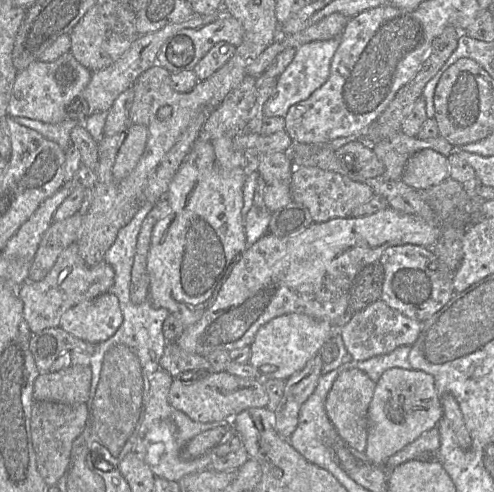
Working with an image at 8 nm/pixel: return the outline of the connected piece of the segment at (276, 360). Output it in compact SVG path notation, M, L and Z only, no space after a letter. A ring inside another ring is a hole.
M289 313L273 318L262 325L250 345L249 363L258 370L259 379L284 379L297 373L315 355L333 333L334 325L306 314Z

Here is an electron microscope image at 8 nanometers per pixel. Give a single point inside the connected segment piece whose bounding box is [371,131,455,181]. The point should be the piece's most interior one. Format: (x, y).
(394, 153)

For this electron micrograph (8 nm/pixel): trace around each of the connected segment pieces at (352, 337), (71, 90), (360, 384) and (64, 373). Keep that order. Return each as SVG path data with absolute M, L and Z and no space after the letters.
M381 299L353 314L351 319L339 328L346 349L357 361L388 354L400 346L412 346L418 339L421 329L422 322L403 315Z
M70 51L51 62L34 61L18 72L7 114L12 118L26 117L49 124L60 123L68 119L68 107L80 97L91 76L92 72L81 65Z
M351 368L341 372L335 379L325 400L325 411L339 436L349 446L364 452L368 437L368 409L376 383L363 371Z
M71 365L56 372L40 373L34 382L33 397L63 404L86 403L91 387L90 365Z

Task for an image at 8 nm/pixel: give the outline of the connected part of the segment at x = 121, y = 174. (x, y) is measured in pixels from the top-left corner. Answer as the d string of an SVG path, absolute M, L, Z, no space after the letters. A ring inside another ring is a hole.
M130 124L128 133L117 153L113 166L113 177L121 180L128 176L137 166L144 151L148 137L147 127L141 124Z

